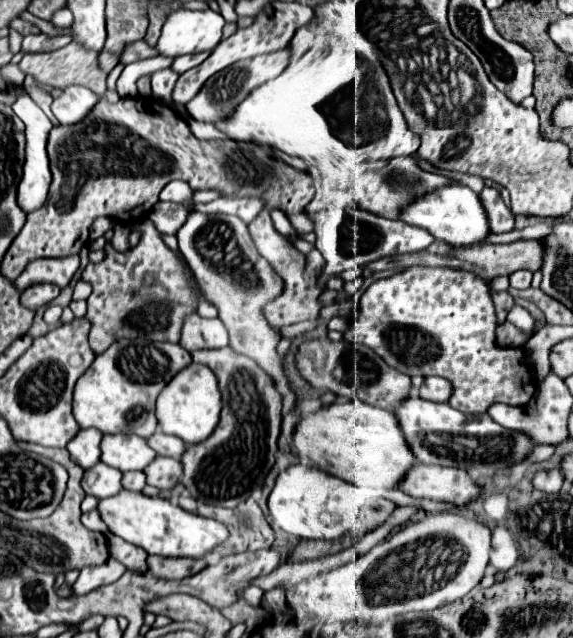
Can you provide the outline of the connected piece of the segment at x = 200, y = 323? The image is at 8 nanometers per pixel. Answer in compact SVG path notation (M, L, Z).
M191 314L185 318L179 344L187 352L203 348L225 348L229 344L229 334L219 318L207 320L199 314Z

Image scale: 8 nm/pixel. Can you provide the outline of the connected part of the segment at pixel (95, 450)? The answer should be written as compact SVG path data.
M79 430L75 434L75 438L69 440L69 454L73 458L73 462L77 462L81 468L91 468L99 462L101 450L99 450L99 442L101 442L101 432L99 430Z

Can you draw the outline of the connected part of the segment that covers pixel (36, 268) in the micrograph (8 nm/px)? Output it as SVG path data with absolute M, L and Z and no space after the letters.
M69 256L69 258L37 258L37 262L29 262L29 266L23 270L23 274L13 282L17 290L25 290L33 284L41 282L51 282L65 288L73 274L79 268L79 256Z

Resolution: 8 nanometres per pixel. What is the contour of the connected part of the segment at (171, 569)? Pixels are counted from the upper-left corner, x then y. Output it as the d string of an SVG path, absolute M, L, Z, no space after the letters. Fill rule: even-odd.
M149 556L149 572L157 574L157 578L165 580L181 580L201 572L207 566L205 558L163 558L163 556Z

